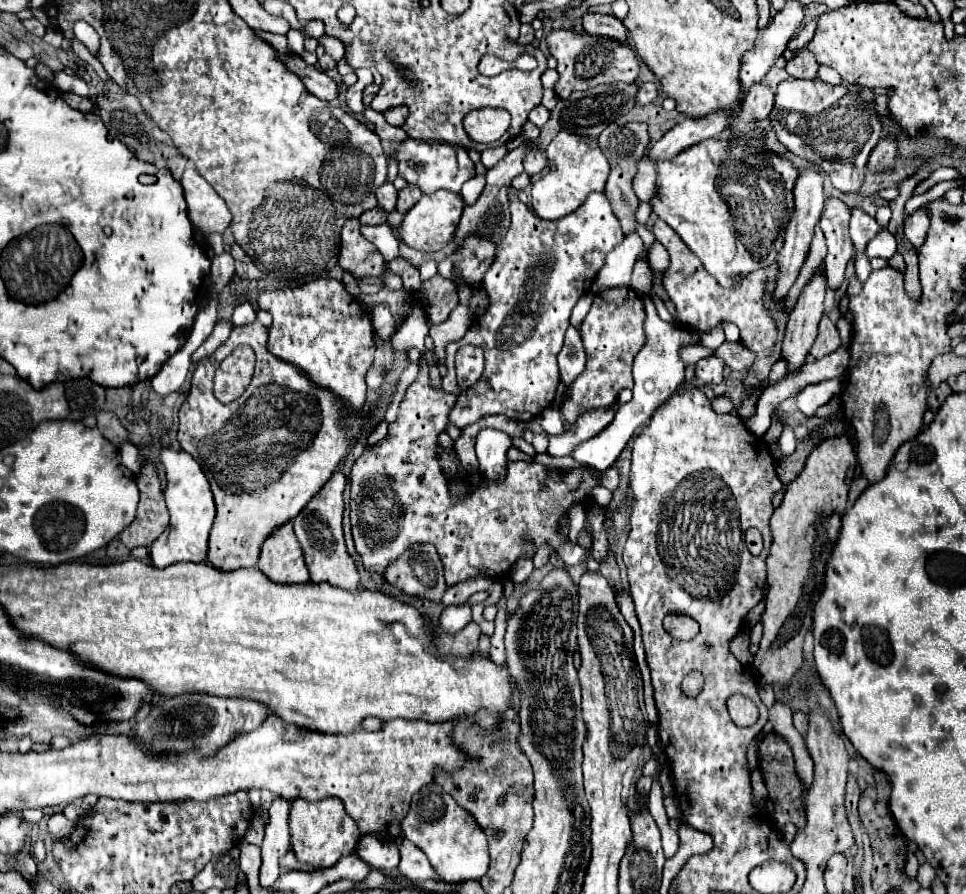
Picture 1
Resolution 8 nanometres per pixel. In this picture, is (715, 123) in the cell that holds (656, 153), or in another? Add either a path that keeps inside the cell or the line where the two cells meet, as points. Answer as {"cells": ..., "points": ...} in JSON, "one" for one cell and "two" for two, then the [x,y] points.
{"cells":"one","points":[[658,150],[684,132]]}

